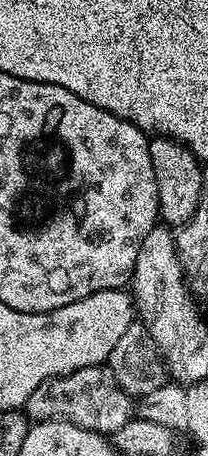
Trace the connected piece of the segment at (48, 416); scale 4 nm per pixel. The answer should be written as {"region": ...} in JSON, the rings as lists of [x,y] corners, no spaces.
{"region":[[[96,364],[83,370],[75,370],[71,374],[44,380],[42,384],[35,386],[35,391],[31,393],[31,398],[27,398],[23,411],[33,422],[66,420],[92,432],[112,434],[119,430],[119,426],[125,426],[129,420],[134,419],[135,400],[122,390],[108,367]]]}

